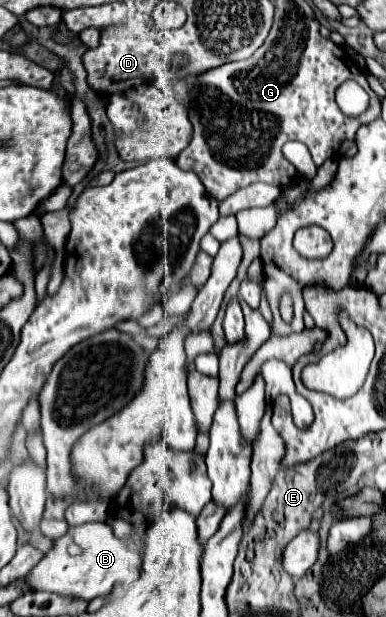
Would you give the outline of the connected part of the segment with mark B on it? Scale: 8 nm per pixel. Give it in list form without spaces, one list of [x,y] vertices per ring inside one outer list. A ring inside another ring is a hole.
[[[105,522],[73,526],[67,534],[55,538],[51,550],[47,550],[43,558],[29,570],[25,576],[27,588],[33,592],[53,592],[73,600],[93,600],[97,596],[105,596],[111,592],[113,584],[127,588],[141,574],[141,534],[143,530],[129,540],[119,540]],[[73,544],[81,548],[81,552],[75,556],[69,554],[69,546]]]

